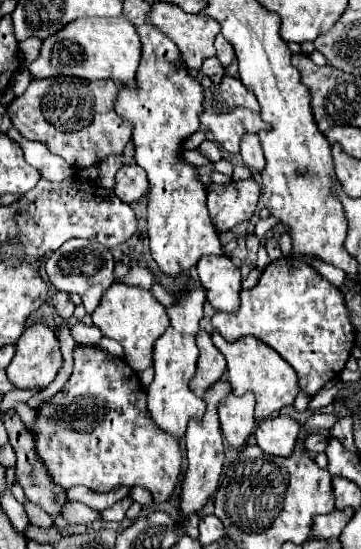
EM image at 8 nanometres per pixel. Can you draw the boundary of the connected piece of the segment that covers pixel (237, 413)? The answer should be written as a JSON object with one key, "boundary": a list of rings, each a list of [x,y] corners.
{"boundary":[[[229,393],[221,403],[219,403],[219,421],[225,439],[233,445],[239,447],[245,443],[245,439],[251,435],[255,427],[253,419],[253,407],[255,407],[255,397],[253,393],[245,395],[233,395]]]}

